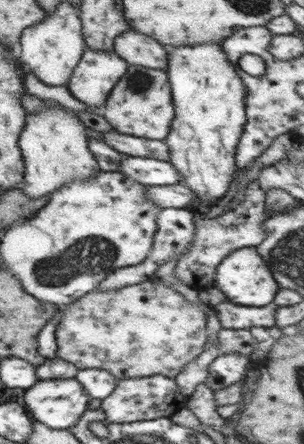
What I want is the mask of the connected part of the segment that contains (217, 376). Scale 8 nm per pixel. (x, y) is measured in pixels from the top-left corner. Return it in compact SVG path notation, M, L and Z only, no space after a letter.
M242 354L218 355L207 367L207 376L204 385L213 390L221 390L230 384L240 382L245 377L247 365L250 363L248 356Z

